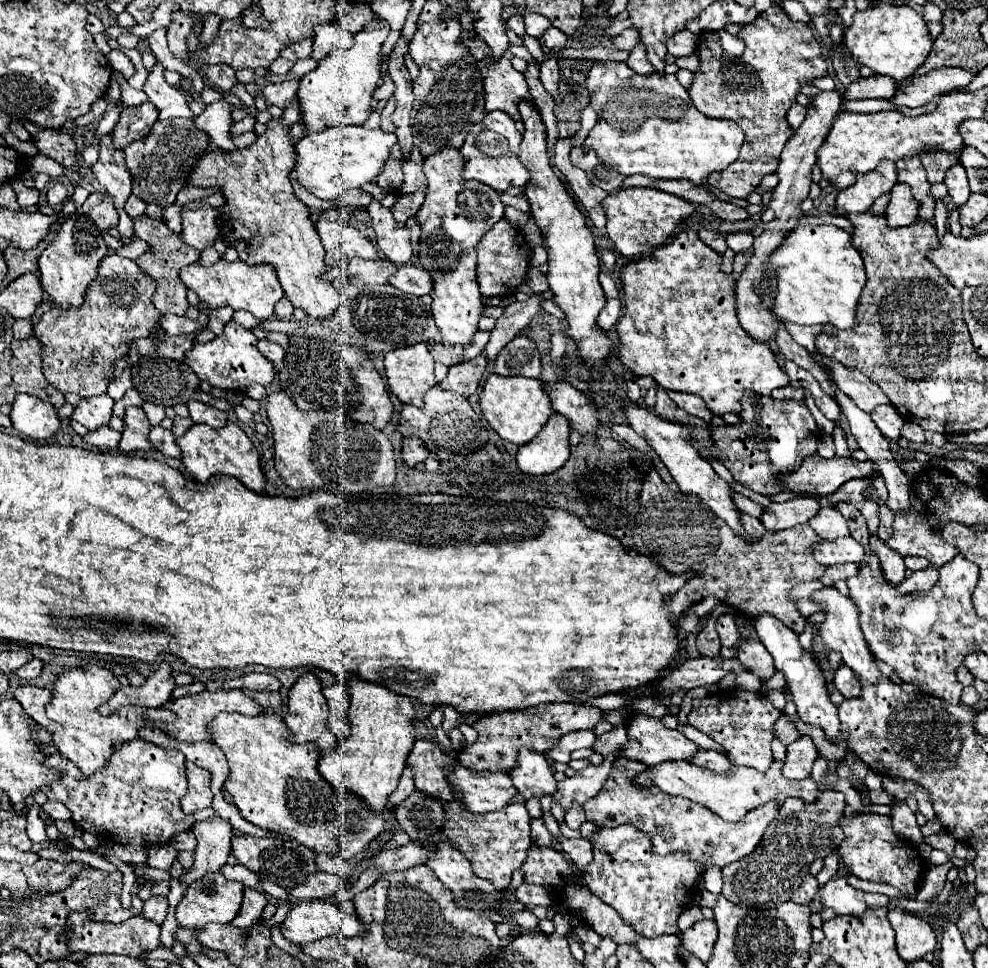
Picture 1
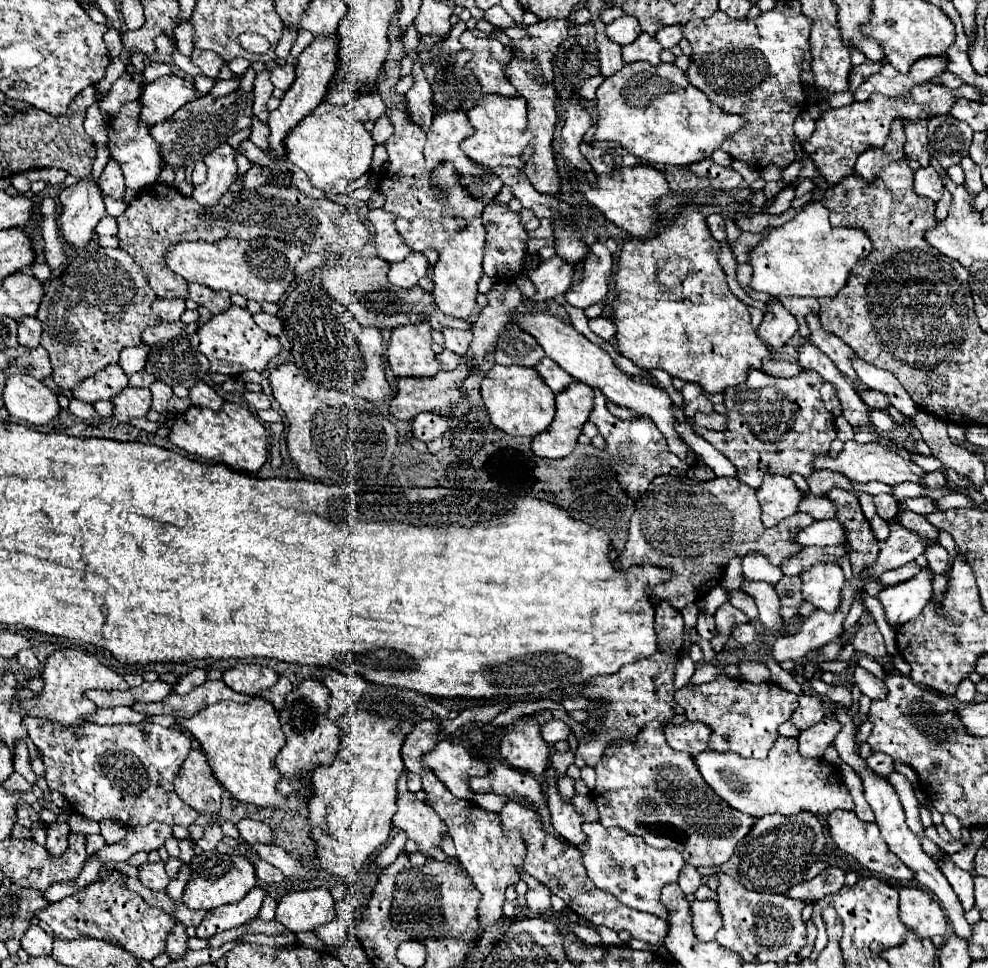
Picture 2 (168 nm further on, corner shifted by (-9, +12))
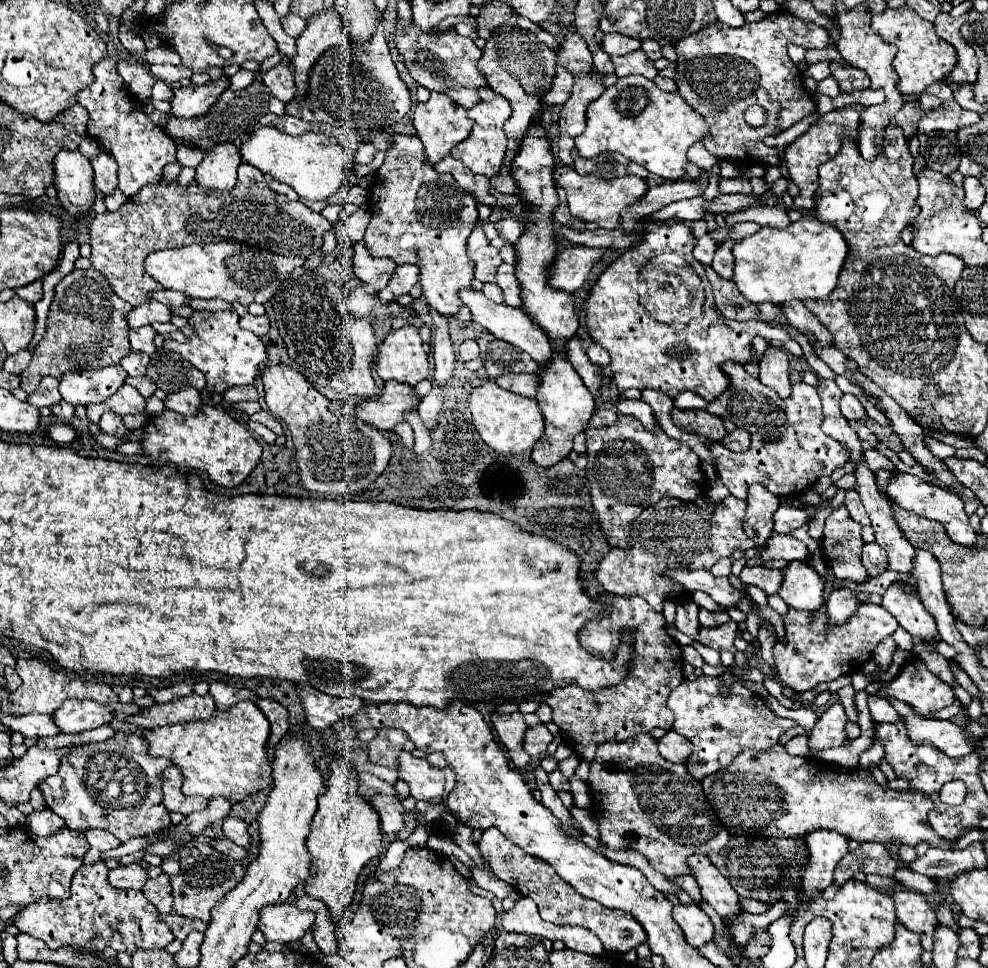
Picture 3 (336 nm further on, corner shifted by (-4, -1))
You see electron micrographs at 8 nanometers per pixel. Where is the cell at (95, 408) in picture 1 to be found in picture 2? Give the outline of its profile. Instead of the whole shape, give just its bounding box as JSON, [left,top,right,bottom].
[72,364,128,404]

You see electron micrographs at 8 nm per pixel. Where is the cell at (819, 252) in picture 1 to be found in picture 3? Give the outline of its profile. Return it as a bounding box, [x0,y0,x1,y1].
[733,215,847,305]

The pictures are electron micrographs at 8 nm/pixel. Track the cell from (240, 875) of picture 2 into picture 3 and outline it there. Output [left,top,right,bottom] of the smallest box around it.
[171,855,245,921]

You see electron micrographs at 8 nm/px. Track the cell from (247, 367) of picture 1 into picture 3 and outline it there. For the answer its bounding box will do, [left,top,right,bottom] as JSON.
[163,311,267,395]

